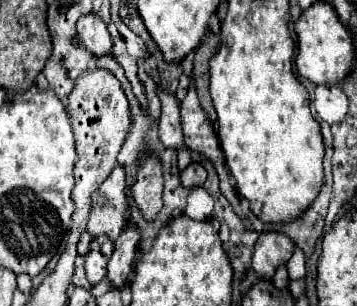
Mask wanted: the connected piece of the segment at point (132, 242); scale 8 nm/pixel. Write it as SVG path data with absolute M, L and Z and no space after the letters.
M128 224L114 242L114 254L108 260L108 274L106 274L106 278L114 288L120 288L128 280L138 252L138 242L140 242L140 228L136 224Z

